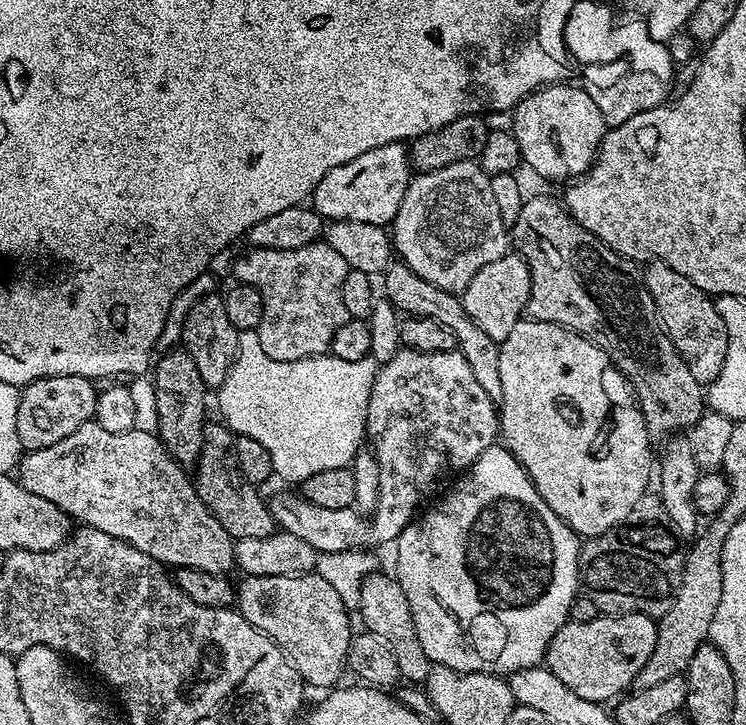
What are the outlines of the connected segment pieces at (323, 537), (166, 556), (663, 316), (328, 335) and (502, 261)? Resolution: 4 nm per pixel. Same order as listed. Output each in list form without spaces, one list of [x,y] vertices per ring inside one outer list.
[[[401,347],[394,358],[377,367],[374,386],[370,390],[366,436],[380,467],[378,506],[370,513],[370,519],[357,512],[355,507],[326,510],[322,506],[314,506],[314,502],[306,502],[306,498],[296,490],[280,492],[273,500],[269,499],[268,510],[283,531],[302,538],[302,542],[310,542],[317,554],[372,550],[375,544],[391,545],[402,530],[417,519],[421,511],[420,503],[427,496],[435,497],[441,491],[440,483],[451,472],[463,473],[484,451],[493,447],[497,443],[499,430],[497,401],[482,390],[478,378],[474,378],[474,370],[470,370],[470,362],[466,362],[462,353],[458,350],[423,352]]]
[[[95,422],[78,426],[78,430],[74,430],[74,434],[62,438],[62,442],[54,442],[54,446],[46,446],[33,452],[25,451],[18,461],[20,485],[26,490],[30,490],[30,494],[38,494],[42,498],[46,498],[46,502],[54,502],[54,506],[58,506],[58,510],[62,510],[67,516],[72,517],[73,521],[94,530],[102,530],[102,534],[114,534],[114,538],[122,538],[122,542],[142,550],[142,554],[154,558],[160,564],[171,566],[173,569],[193,568],[194,570],[206,570],[210,574],[218,574],[219,576],[231,573],[236,562],[236,545],[233,538],[230,534],[226,534],[226,530],[222,530],[222,522],[218,522],[218,518],[214,518],[214,514],[210,514],[210,510],[204,505],[202,498],[198,498],[193,477],[189,473],[187,476],[184,472],[187,472],[185,465],[178,463],[165,450],[164,444],[156,432],[133,430],[126,433],[110,433]]]
[[[661,260],[651,261],[643,269],[642,275],[650,298],[654,298],[656,314],[664,333],[670,342],[674,342],[682,362],[686,362],[686,367],[690,369],[690,374],[694,374],[694,382],[701,386],[712,384],[714,378],[722,374],[722,366],[726,366],[728,345],[726,322],[722,322],[722,314],[718,314],[715,299],[694,286],[690,278],[678,274],[678,270],[666,266]]]
[[[317,242],[310,246],[302,246],[298,250],[270,250],[269,248],[249,247],[248,252],[244,252],[236,260],[232,272],[236,275],[235,279],[241,284],[249,284],[258,290],[258,294],[262,294],[262,322],[256,327],[258,338],[262,342],[262,350],[266,350],[266,354],[272,360],[281,360],[282,362],[290,362],[291,360],[301,360],[302,358],[310,358],[311,356],[323,356],[331,349],[334,334],[338,334],[338,326],[345,324],[350,319],[346,306],[342,302],[342,282],[346,282],[346,274],[350,270],[346,258],[342,258],[342,254],[338,254],[338,250],[331,248],[326,242]]]
[[[509,252],[478,270],[470,285],[461,293],[463,308],[469,318],[490,335],[490,338],[502,341],[510,334],[527,309],[531,277],[529,266],[519,253]]]

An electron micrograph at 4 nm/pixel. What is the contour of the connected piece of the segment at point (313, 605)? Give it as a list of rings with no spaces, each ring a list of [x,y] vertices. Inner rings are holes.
[[[309,574],[307,576],[244,576],[234,592],[235,607],[259,632],[265,632],[291,660],[298,674],[309,689],[332,690],[341,683],[348,668],[348,651],[354,637],[350,609],[338,598],[334,586],[326,578]]]

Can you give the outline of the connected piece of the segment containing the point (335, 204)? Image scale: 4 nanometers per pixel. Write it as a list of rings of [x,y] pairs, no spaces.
[[[403,143],[378,146],[378,150],[370,150],[366,154],[358,154],[351,162],[342,162],[342,166],[334,166],[322,182],[312,191],[310,197],[311,207],[315,208],[318,215],[325,221],[349,220],[350,222],[370,222],[381,226],[391,225],[398,214],[398,206],[402,206],[402,198],[412,181],[414,169],[409,160],[409,149]]]

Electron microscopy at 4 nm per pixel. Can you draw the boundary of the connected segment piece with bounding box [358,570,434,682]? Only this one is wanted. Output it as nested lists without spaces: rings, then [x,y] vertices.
[[[377,570],[365,578],[360,587],[358,615],[364,619],[363,627],[377,635],[390,648],[391,653],[397,658],[398,670],[405,681],[423,682],[426,679],[434,665],[426,658],[422,642],[418,642],[418,634],[414,630],[410,614],[410,602],[406,602],[406,594],[402,594],[402,586],[395,575],[388,573],[387,576],[383,570]]]

